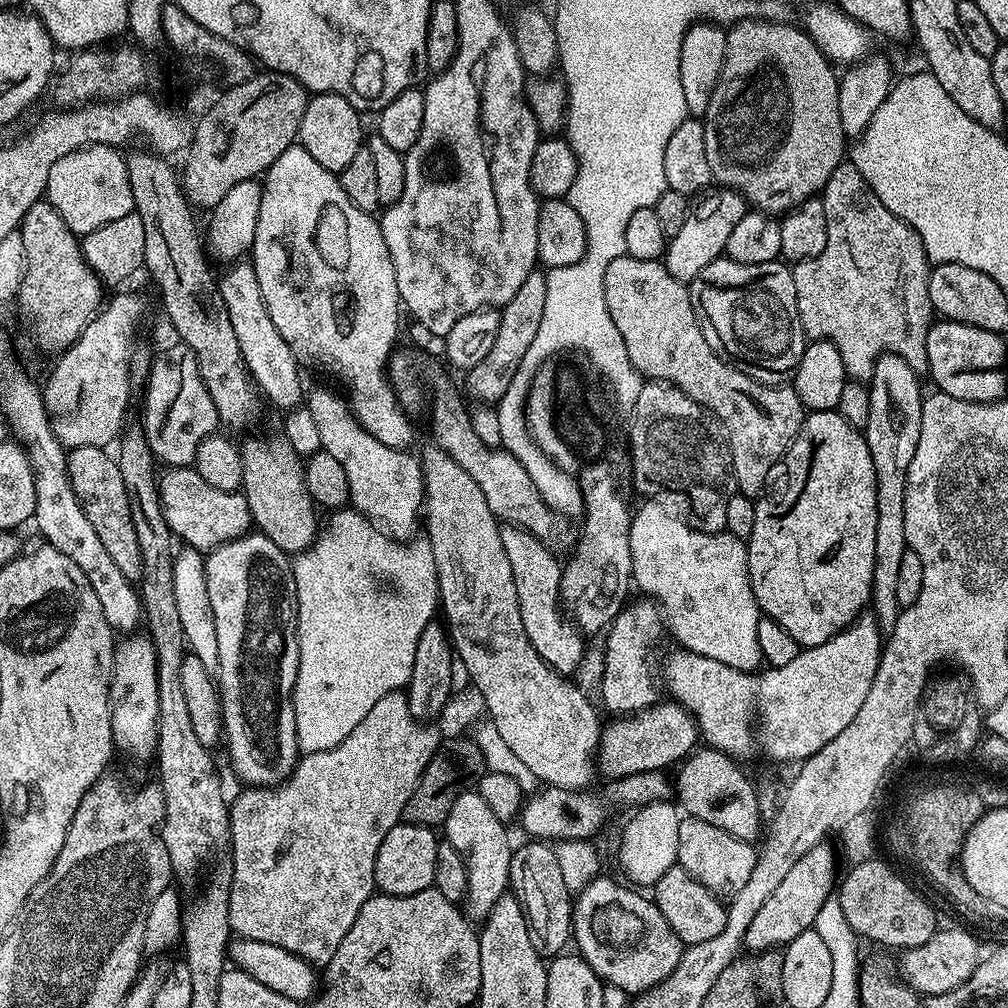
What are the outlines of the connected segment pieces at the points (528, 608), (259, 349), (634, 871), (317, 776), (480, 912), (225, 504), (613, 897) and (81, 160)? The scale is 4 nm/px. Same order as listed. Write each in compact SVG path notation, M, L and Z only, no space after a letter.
M504 526L500 533L502 546L506 546L506 558L510 558L510 570L514 570L514 586L518 586L518 604L522 610L522 626L526 626L526 638L530 638L530 646L538 650L555 672L571 677L572 671L584 660L585 637L571 619L564 620L560 599L561 561L556 561L545 541L524 528Z
M236 262L225 268L228 269L224 277L219 277L218 287L226 314L230 314L230 326L234 326L234 334L238 334L238 346L248 375L267 403L269 400L276 408L291 410L306 396L306 387L300 381L301 365L296 363L290 346L286 346L286 338L278 334L278 326L270 322L266 302L262 302L262 290L258 290L258 274L254 274L251 263Z
M656 801L637 809L622 832L620 864L633 885L655 887L667 870L677 865L678 826L681 815L671 801Z
M403 691L392 692L386 698L350 730L350 734L336 748L330 750L318 750L318 754L309 756L301 755L296 769L287 781L274 788L245 787L245 792L236 796L236 801L231 801L228 809L228 821L230 822L230 855L232 857L232 885L230 886L230 926L237 937L245 936L254 938L258 942L270 942L274 946L282 946L282 950L290 950L290 954L298 954L304 960L308 960L313 966L326 966L330 958L342 946L342 938L354 926L354 918L358 918L358 910L377 891L374 878L374 858L378 858L378 846L382 846L382 838L390 834L394 825L401 823L406 802L410 802L410 794L414 794L414 786L418 786L420 776L426 770L426 766L432 761L432 756L442 743L442 736L432 729L427 723L418 723L410 714L407 695Z
M466 790L456 799L442 826L443 835L452 843L454 850L465 856L468 893L464 895L462 911L469 921L487 920L498 900L509 891L508 875L514 844L508 841L508 832L504 828L507 828L505 821L495 816L494 810L486 806L486 798L482 798L476 790Z
M192 466L168 468L165 473L158 480L161 510L177 541L184 540L180 542L207 554L219 544L249 535L253 522L243 491L214 490L210 482L202 482L202 474L198 474Z
M601 874L592 880L583 888L575 897L574 907L572 909L572 940L574 941L575 951L588 963L594 970L594 974L604 981L605 985L620 988L629 994L639 994L648 992L654 986L658 986L672 971L678 966L682 955L682 945L678 934L674 934L674 930L670 930L670 922L666 922L666 918L662 918L662 910L658 910L658 906L651 899L648 900L644 896L639 896L639 891L633 890L631 887L623 888L620 884L615 884L612 880L607 880L607 875Z
M91 144L89 148L66 154L66 158L58 158L58 162L50 166L46 199L77 237L82 238L98 230L98 226L106 226L106 222L126 218L126 214L134 211L128 161L120 154L105 144Z

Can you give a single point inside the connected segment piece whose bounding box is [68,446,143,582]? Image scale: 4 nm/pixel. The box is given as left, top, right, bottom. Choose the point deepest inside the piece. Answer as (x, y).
(97, 480)

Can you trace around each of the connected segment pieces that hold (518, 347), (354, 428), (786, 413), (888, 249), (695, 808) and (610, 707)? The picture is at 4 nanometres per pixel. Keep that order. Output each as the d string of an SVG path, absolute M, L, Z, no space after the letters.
M534 270L528 275L526 282L522 282L514 298L504 304L494 347L490 349L490 354L486 354L486 358L482 358L482 362L478 362L478 366L466 373L468 392L478 400L476 402L492 406L500 401L502 394L506 394L510 378L514 378L514 370L518 370L526 350L530 350L530 342L534 342L534 337L538 335L538 326L542 323L542 313L546 307L546 280L547 275L543 271Z
M316 388L313 392L311 389L306 396L306 407L310 410L310 414L314 414L318 434L322 434L321 449L332 454L334 459L342 465L342 470L346 470L346 482L350 482L348 498L351 507L367 516L381 529L387 530L395 539L401 542L411 541L417 535L416 523L419 520L421 523L422 509L425 507L424 470L421 461L417 457L415 460L410 454L411 451L391 448L378 442L378 438L374 438L374 434L370 434L356 421L349 401L339 391L336 392L331 392L328 388Z
M627 254L614 258L614 262L606 266L604 289L610 318L614 326L618 326L618 334L622 334L626 342L626 354L630 354L630 362L634 362L641 376L648 380L662 380L666 384L673 384L719 420L732 451L732 465L739 495L759 497L763 493L760 491L763 490L768 475L785 459L792 439L804 424L806 409L798 398L795 387L787 383L759 384L757 380L742 374L729 364L725 357L717 356L714 350L710 350L710 342L706 342L706 334L702 334L702 326L694 314L694 306L688 293L689 285L674 278L674 274L670 274L668 267L660 260L643 260Z
M841 162L834 170L834 174L830 174L822 193L822 199L826 206L826 250L822 250L822 254L818 254L814 258L799 261L792 268L794 294L798 302L798 318L802 322L805 337L809 341L828 340L834 346L838 346L838 354L842 354L842 366L848 371L849 377L854 380L871 381L877 358L885 354L901 356L917 374L927 373L926 334L934 323L934 313L930 302L930 290L928 289L930 261L926 250L922 246L922 238L911 226L906 222L902 222L902 218L898 218L896 213L886 210L886 206L882 206L880 199L872 193L872 187L864 181L862 174L858 174L858 170L851 162Z
M707 746L693 751L675 769L674 796L679 807L687 815L698 818L702 822L710 822L710 826L718 826L718 830L726 830L726 834L734 834L734 838L742 838L749 842L761 839L760 825L762 819L756 798L757 785L748 781L748 776L739 768L733 757L727 756L716 748Z
M639 599L633 604L625 603L606 629L608 641L604 644L604 673L600 676L599 703L602 708L604 703L605 713L612 712L608 714L641 712L644 708L652 707L662 696L658 664L652 661L652 647L666 636L666 621L655 600Z

